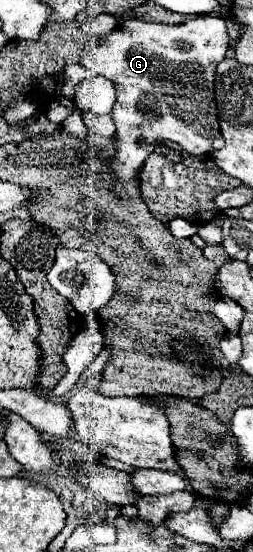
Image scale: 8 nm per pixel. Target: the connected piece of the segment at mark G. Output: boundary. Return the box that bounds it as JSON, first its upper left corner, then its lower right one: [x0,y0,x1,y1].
[81,17,229,183]

